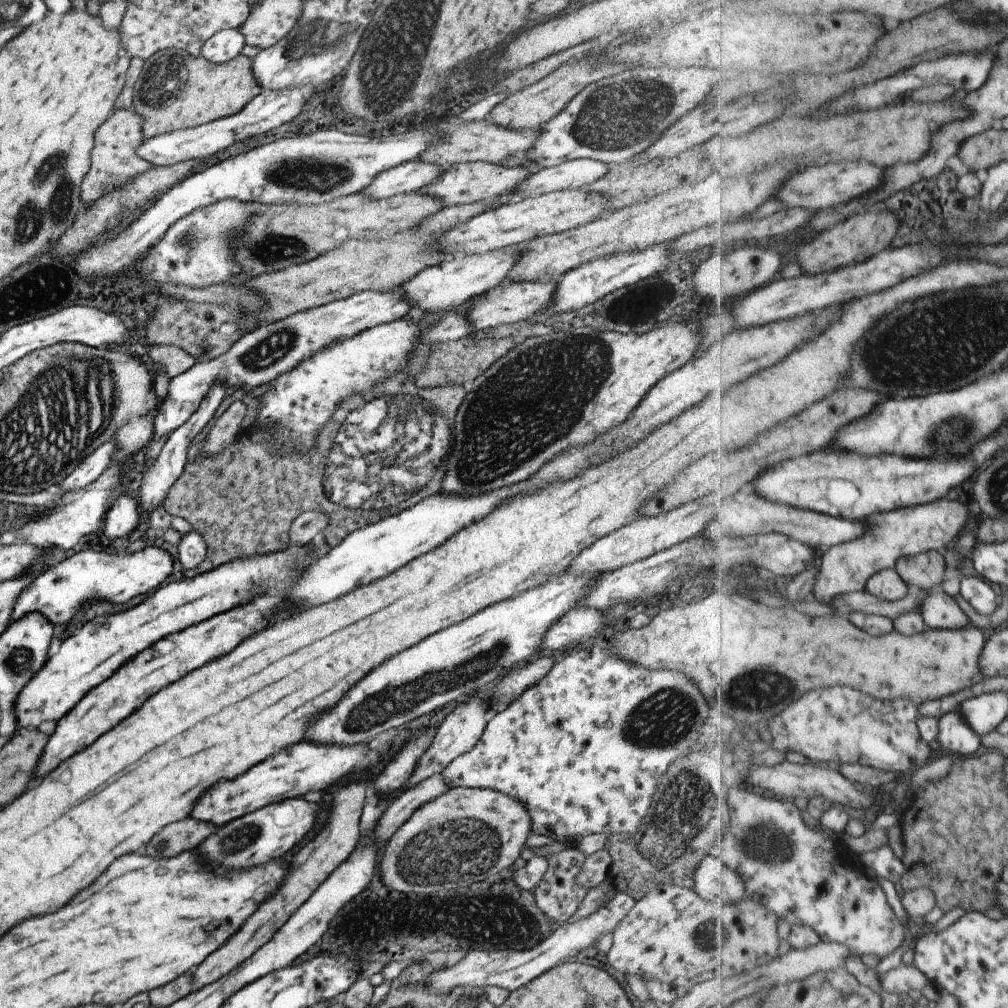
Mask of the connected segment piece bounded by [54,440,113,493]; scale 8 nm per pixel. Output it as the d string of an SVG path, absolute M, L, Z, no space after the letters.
M112 442L102 444L96 452L85 458L54 490L62 492L77 491L94 482L110 464L113 451Z

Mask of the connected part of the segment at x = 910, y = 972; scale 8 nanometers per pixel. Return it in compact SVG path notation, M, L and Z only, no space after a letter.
M901 964L899 967L882 974L880 980L884 990L898 995L913 991L918 993L919 990L930 986L930 984L935 985L934 981L926 973L923 973L916 964L913 966Z

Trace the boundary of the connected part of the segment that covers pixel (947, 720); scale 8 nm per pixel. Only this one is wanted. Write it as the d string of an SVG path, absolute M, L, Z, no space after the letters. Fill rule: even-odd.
M960 705L941 719L939 742L952 755L974 755L982 748L982 738L962 712Z

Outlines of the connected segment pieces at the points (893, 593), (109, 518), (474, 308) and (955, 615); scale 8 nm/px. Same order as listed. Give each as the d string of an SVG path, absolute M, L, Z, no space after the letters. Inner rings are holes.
M897 568L886 569L872 577L866 590L882 600L899 601L910 594L910 586Z
M121 492L114 498L110 508L106 512L104 534L116 540L116 538L128 537L141 522L139 506L133 493Z
M504 280L504 282L486 290L483 293L483 297L478 299L469 309L466 309L465 314L462 315L466 316L471 326L477 330L496 328L501 324L516 324L516 322L522 322L522 320L527 321L536 311L543 309L549 303L555 286L556 283L513 283L512 281Z
M937 588L923 600L920 608L929 628L957 629L972 625L970 616L949 592Z

